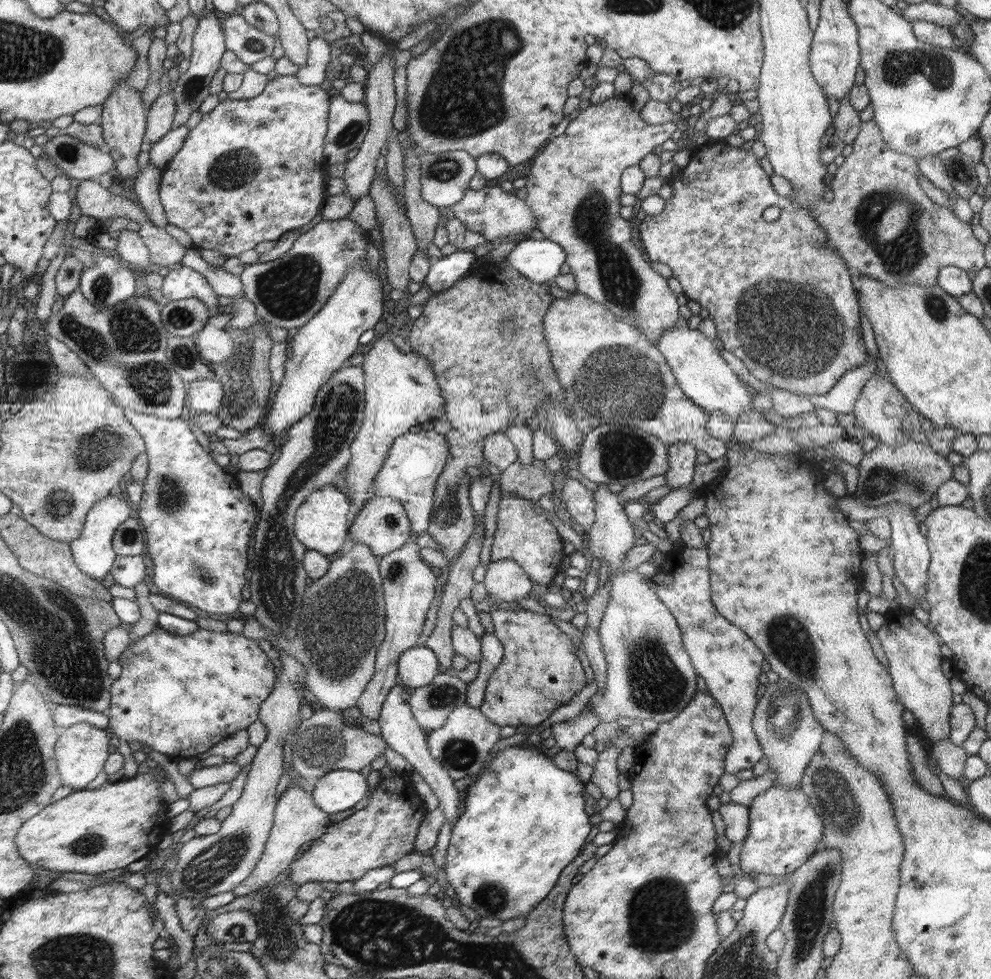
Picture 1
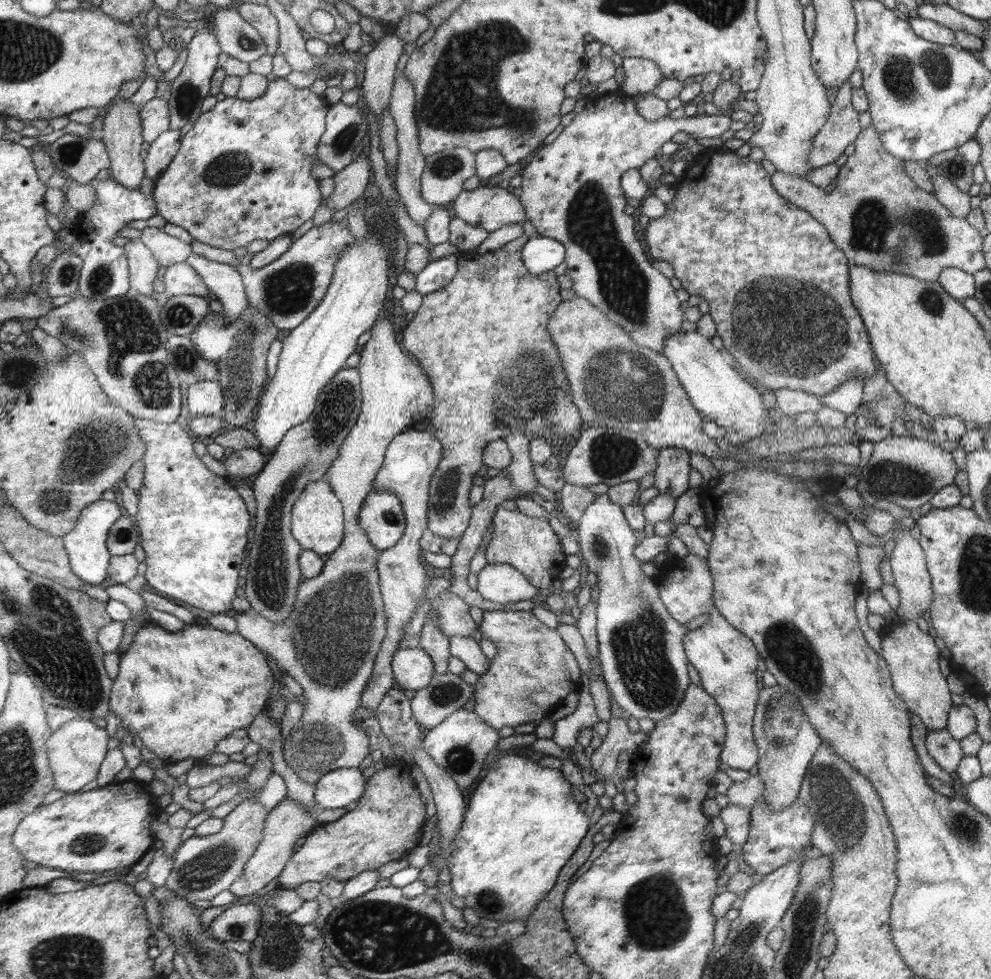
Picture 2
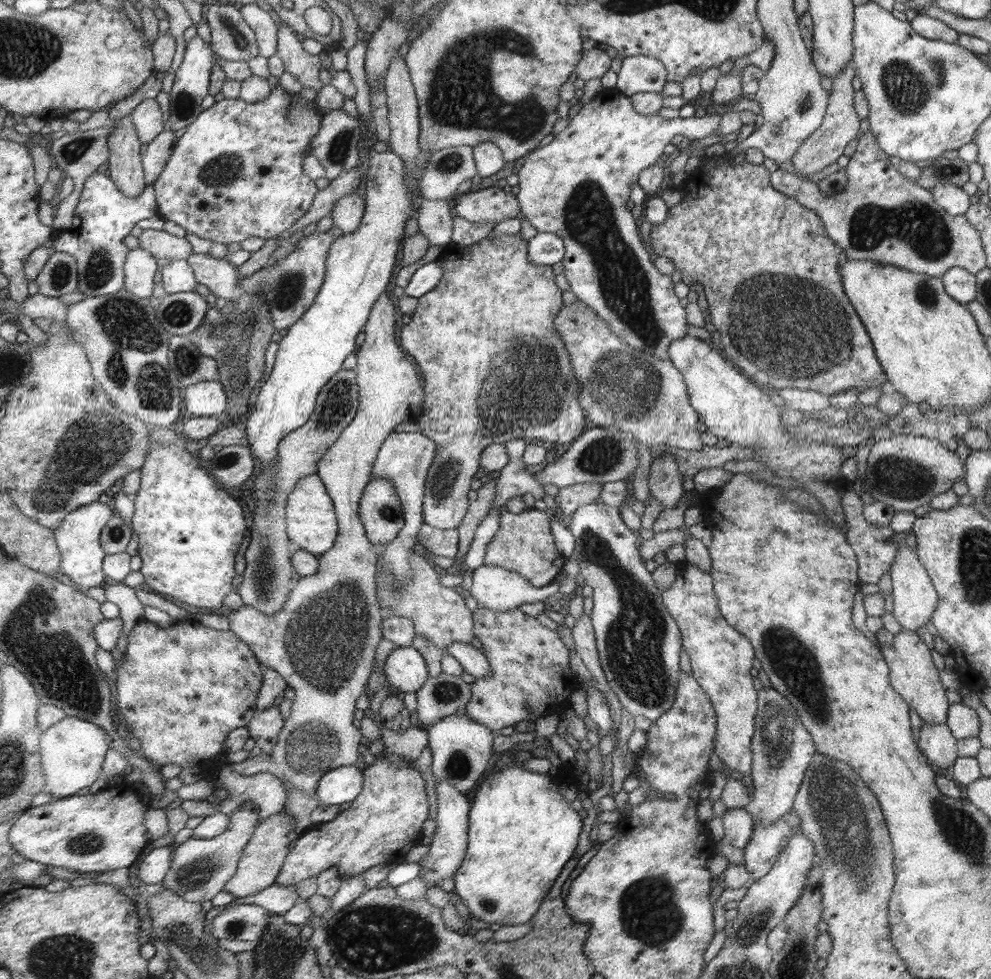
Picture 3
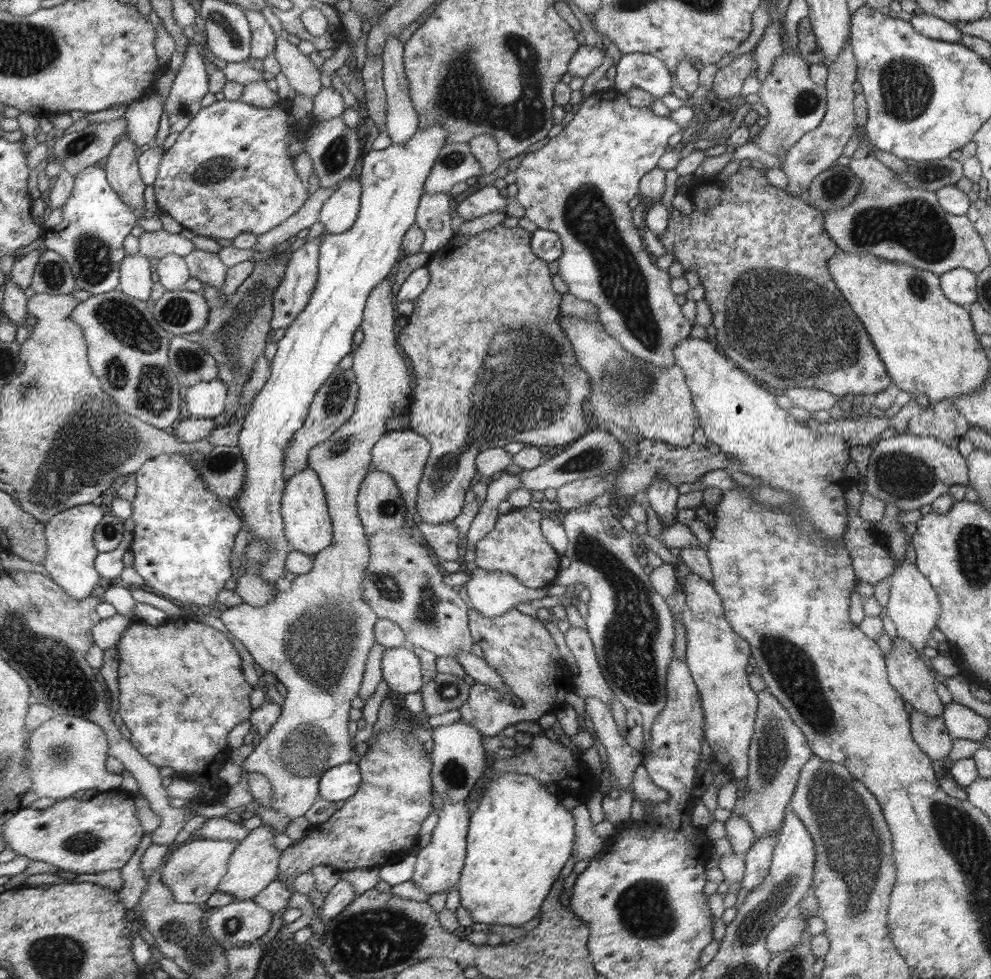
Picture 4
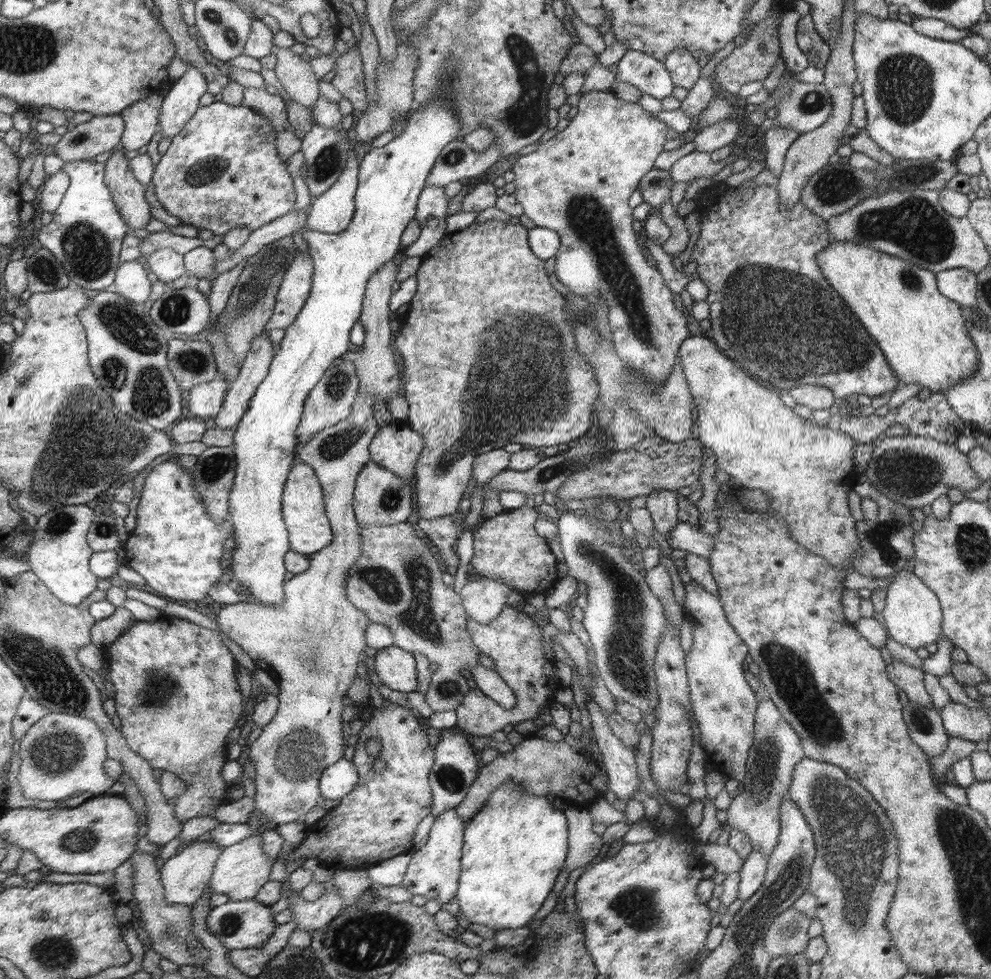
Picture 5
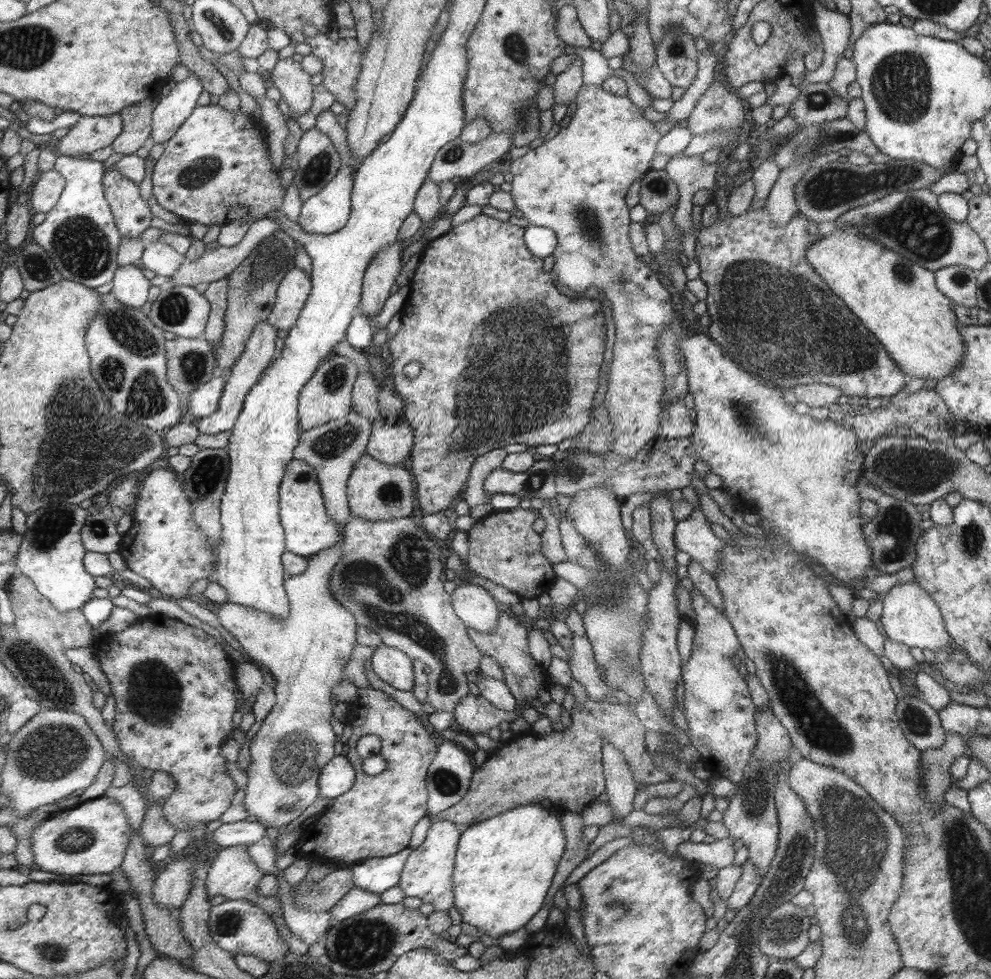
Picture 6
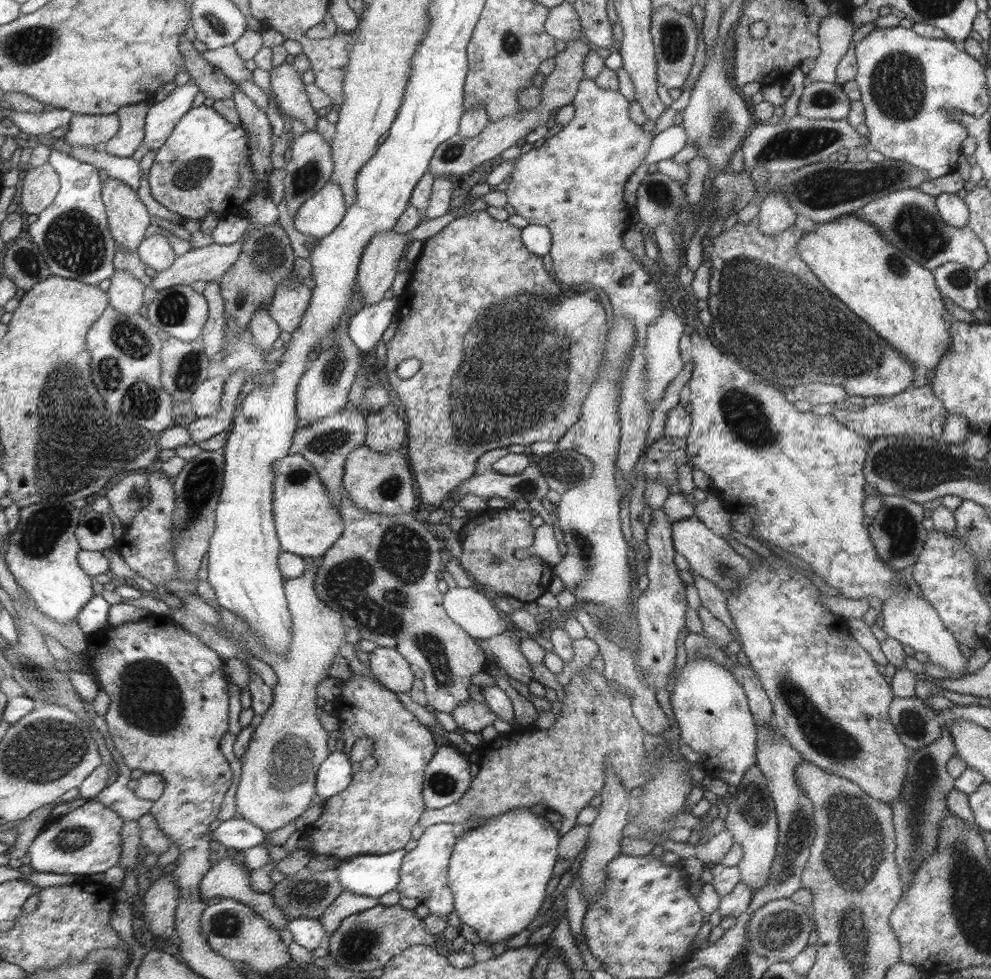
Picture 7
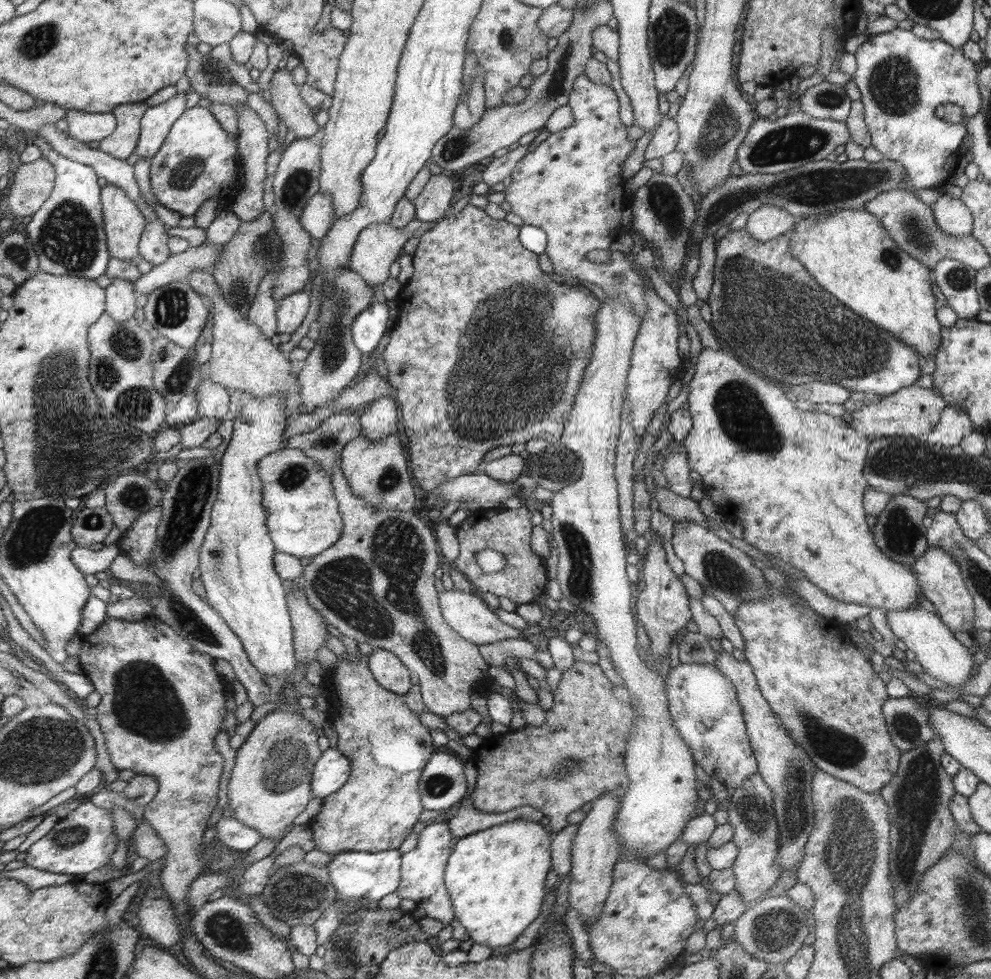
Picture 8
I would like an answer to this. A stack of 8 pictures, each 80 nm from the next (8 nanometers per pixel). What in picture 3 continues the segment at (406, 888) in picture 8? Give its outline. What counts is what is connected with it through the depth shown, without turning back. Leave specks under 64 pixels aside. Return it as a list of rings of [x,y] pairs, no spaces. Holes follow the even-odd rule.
[[[435,780],[435,796],[437,812],[435,812],[435,828],[429,844],[429,850],[421,858],[419,876],[426,882],[427,886],[436,886],[438,880],[452,876],[460,865],[465,854],[467,842],[467,817],[469,802],[449,782]]]

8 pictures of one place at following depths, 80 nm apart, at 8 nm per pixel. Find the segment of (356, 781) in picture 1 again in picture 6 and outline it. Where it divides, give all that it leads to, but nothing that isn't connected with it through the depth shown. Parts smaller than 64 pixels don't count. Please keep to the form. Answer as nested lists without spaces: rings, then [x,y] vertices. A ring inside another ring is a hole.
[[[343,754],[333,757],[320,770],[319,793],[322,798],[337,798],[348,792],[356,781],[356,771]]]

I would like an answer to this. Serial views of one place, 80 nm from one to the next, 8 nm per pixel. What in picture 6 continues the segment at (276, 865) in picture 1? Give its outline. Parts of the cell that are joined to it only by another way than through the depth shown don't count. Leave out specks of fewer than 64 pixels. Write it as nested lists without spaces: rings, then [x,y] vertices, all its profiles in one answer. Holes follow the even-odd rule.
[[[247,845],[225,847],[211,861],[211,868],[208,874],[208,889],[213,897],[221,895],[226,896],[229,900],[246,900],[262,908],[270,916],[277,912],[279,909],[277,900],[258,896],[256,893],[257,883],[265,872],[259,870],[253,860],[249,858]]]

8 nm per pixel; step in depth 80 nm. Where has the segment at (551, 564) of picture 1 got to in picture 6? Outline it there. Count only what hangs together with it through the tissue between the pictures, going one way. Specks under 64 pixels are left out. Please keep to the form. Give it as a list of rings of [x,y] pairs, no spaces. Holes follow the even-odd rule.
[[[520,507],[494,511],[476,519],[466,532],[468,551],[464,566],[475,575],[507,588],[521,600],[547,593],[556,582],[556,574],[553,574],[551,564],[541,554],[541,538],[531,529],[534,520],[535,514]]]

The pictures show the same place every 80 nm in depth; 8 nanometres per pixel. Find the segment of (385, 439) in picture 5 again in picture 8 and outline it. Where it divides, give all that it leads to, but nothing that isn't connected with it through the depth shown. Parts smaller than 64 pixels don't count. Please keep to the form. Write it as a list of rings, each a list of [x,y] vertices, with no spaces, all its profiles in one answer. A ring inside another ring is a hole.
[[[379,397],[361,406],[357,413],[360,415],[360,434],[372,442],[397,434],[397,406],[389,397]]]

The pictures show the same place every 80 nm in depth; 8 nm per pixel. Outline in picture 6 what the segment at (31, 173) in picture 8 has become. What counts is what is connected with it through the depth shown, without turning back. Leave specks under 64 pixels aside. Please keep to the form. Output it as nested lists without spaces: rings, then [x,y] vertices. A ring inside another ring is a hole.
[[[56,169],[49,172],[41,172],[35,186],[29,190],[27,202],[30,204],[33,214],[51,212],[60,201],[66,186],[66,178]]]

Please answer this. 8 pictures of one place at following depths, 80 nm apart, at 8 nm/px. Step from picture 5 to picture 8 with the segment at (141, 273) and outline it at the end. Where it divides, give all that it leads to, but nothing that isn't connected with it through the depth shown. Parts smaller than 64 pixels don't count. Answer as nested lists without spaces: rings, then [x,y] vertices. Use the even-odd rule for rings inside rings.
[[[114,279],[106,291],[107,313],[121,322],[135,316],[138,294],[130,280]]]

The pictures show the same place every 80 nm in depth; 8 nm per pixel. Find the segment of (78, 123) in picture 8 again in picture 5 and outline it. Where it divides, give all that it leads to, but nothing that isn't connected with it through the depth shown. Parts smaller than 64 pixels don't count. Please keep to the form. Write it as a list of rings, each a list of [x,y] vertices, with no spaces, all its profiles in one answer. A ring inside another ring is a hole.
[[[99,115],[66,132],[52,150],[65,163],[93,161],[99,154],[117,150],[125,131],[121,115]]]

